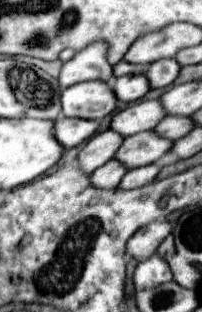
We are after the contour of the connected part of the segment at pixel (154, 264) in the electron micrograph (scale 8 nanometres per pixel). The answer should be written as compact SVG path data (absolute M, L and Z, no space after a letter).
M154 255L146 261L140 261L134 271L134 289L136 291L158 287L158 285L170 283L170 281L172 281L170 267L166 267L164 259L158 255Z

